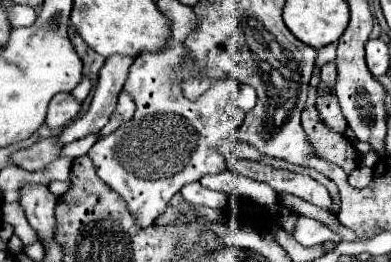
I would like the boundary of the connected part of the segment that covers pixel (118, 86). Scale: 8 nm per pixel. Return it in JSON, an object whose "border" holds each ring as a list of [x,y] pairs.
{"border":[[[108,57],[106,59],[104,67],[100,69],[98,87],[96,87],[96,93],[94,93],[94,99],[92,99],[88,113],[84,113],[80,119],[72,121],[56,137],[60,145],[68,145],[76,139],[90,135],[90,133],[98,133],[108,123],[132,63],[134,63],[132,57]]]}

